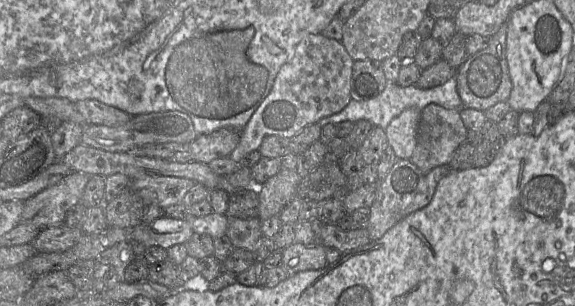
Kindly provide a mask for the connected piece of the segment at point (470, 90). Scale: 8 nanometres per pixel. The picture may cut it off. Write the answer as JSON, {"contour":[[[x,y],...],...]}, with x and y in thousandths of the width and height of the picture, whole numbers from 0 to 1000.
{"contour":[[[883,65],[870,95],[850,124],[849,150],[828,176],[814,183],[812,196],[795,225],[795,301],[807,353],[828,356],[843,366],[870,333],[882,333],[890,297],[890,268],[885,248],[880,190],[880,127]]]}

